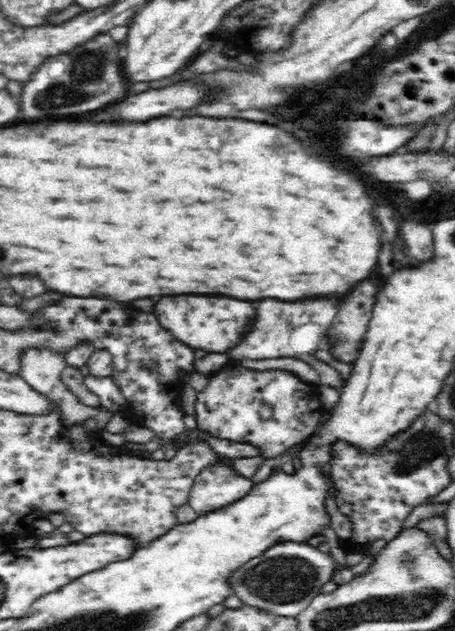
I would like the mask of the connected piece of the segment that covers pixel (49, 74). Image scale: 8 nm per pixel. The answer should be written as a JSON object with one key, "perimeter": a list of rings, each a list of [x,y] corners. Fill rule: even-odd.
{"perimeter":[[[108,33],[82,44],[74,52],[50,58],[33,73],[33,77],[22,87],[18,99],[20,119],[26,125],[64,119],[70,115],[82,115],[96,111],[122,97],[124,85],[118,81],[118,43]],[[112,91],[112,95],[108,95]]]}

